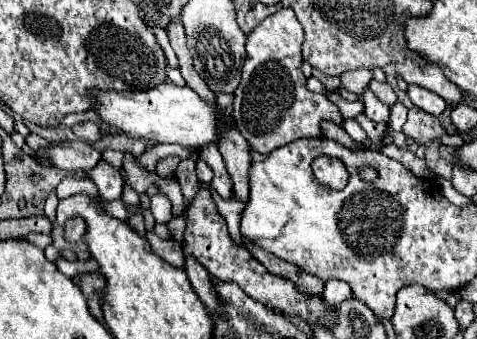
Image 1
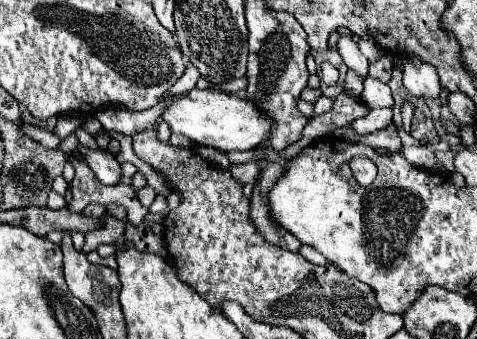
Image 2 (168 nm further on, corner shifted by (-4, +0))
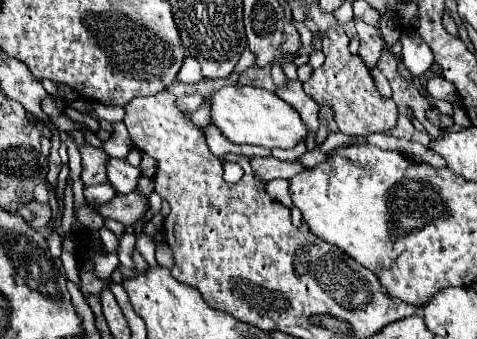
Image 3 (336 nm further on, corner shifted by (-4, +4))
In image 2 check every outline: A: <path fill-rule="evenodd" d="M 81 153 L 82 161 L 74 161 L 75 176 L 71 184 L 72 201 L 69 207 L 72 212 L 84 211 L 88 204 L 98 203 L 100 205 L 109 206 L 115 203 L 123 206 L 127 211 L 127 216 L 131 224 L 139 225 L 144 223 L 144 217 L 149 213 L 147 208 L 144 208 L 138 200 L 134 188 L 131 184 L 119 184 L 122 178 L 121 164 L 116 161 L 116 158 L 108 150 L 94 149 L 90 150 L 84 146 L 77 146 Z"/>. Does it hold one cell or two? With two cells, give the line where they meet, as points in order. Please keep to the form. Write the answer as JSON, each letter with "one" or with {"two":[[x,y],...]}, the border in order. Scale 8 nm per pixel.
{"A":{"two":[[81,161],[87,165],[102,183],[118,184]]}}

